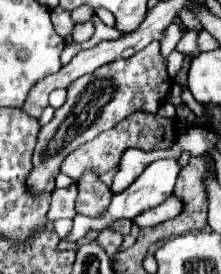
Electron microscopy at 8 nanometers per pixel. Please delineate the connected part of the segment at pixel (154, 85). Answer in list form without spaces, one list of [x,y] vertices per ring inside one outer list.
[[[152,41],[146,49],[142,49],[142,53],[136,53],[130,59],[112,61],[108,65],[98,67],[94,73],[76,79],[68,87],[66,103],[54,113],[54,119],[40,129],[32,157],[34,169],[26,179],[26,185],[30,185],[30,193],[52,193],[54,179],[60,173],[60,165],[66,155],[70,155],[74,149],[94,139],[102,131],[112,129],[130,113],[156,113],[160,105],[166,101],[170,87],[172,81],[166,73],[166,61],[160,55],[158,41]]]

